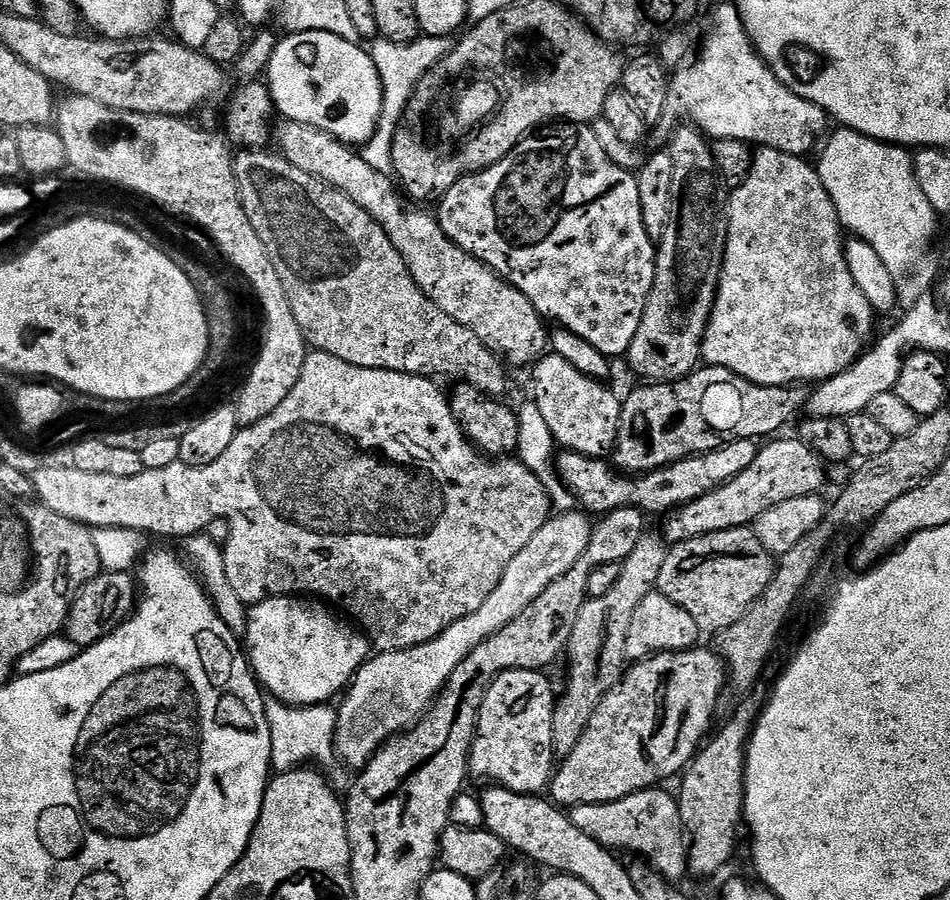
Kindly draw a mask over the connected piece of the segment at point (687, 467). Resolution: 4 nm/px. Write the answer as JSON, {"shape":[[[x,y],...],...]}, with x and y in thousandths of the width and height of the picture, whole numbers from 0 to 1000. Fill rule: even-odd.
{"shape":[[[772,489],[732,507],[724,507],[720,511],[703,517],[702,520],[669,528],[649,522],[639,510],[597,500],[591,501],[583,514],[589,534],[596,539],[605,559],[616,570],[635,571],[645,569],[647,564],[672,564],[679,571],[685,569],[703,571],[717,564],[719,560],[725,560],[727,556],[739,553],[739,549],[781,527],[781,522],[785,522],[789,513],[794,513],[797,501],[798,493],[795,489]]]}

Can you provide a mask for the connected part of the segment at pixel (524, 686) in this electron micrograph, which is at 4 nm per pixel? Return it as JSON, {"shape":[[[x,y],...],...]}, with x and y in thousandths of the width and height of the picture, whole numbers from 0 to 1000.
{"shape":[[[533,744],[520,753],[505,786],[501,819],[493,839],[493,857],[498,863],[511,862],[519,872],[553,882],[568,882],[578,874],[583,861],[581,799],[587,769],[581,766],[580,758],[573,750],[568,744]]]}

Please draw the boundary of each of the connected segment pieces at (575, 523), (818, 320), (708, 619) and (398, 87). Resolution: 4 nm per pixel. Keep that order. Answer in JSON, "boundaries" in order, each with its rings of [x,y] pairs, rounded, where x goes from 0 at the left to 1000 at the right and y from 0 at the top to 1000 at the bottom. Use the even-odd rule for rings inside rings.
{"boundaries":[[[[611,567],[582,572],[536,624],[522,654],[507,673],[503,673],[503,678],[499,678],[499,682],[478,691],[453,713],[429,720],[426,724],[401,724],[384,733],[361,770],[359,782],[356,782],[355,841],[361,848],[363,844],[372,856],[378,856],[409,822],[433,809],[455,786],[474,749],[478,749],[480,741],[513,707],[519,707],[541,691],[541,687],[545,687],[545,682],[549,682],[549,678],[554,678],[554,673],[558,673],[558,669],[562,669],[579,647],[592,642],[592,638],[613,620],[617,607],[621,607],[625,586],[624,579],[618,577],[622,578]]],[[[801,163],[792,174],[792,192],[785,198],[785,202],[776,204],[769,210],[766,220],[766,268],[762,279],[762,299],[758,306],[752,344],[741,372],[737,394],[742,406],[751,409],[763,409],[802,429],[827,431],[831,427],[851,424],[846,422],[862,424],[878,420],[882,416],[886,416],[900,400],[905,399],[919,377],[918,354],[920,354],[920,348],[912,327],[902,318],[899,304],[888,286],[891,262],[886,257],[882,233],[878,229],[874,216],[865,207],[862,190],[856,183],[854,187],[849,182],[851,180],[845,173],[833,173],[823,167]]],[[[791,586],[769,587],[756,593],[743,593],[739,598],[724,600],[721,604],[709,604],[703,610],[701,624],[697,624],[691,657],[705,664],[709,673],[718,673],[731,691],[735,691],[738,703],[753,704],[768,697],[777,687],[781,687],[787,674],[811,651],[817,637],[817,622],[812,613],[802,607]]],[[[400,42],[391,50],[389,57],[394,73],[398,73],[398,82],[402,87],[402,127],[396,141],[396,148],[382,161],[381,172],[394,189],[413,196],[415,192],[415,153],[423,141],[429,123],[429,114],[434,111],[434,103],[442,93],[443,87],[451,83],[460,71],[469,66],[475,58],[477,46],[472,42],[439,42],[433,49],[427,47],[411,47]]]]}

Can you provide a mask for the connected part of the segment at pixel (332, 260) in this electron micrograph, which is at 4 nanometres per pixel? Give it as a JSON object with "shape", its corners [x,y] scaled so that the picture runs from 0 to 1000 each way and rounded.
{"shape":[[[253,167],[247,170],[248,206],[253,212],[255,229],[259,233],[259,242],[263,242],[263,251],[267,251],[267,256],[272,256],[272,264],[276,264],[276,269],[297,309],[297,318],[301,318],[301,327],[305,331],[305,344],[325,383],[334,391],[352,393],[352,398],[360,398],[360,402],[368,402],[368,407],[401,409],[412,413],[452,420],[477,418],[477,423],[503,429],[517,440],[534,441],[534,411],[536,412],[536,410],[533,408],[532,401],[522,392],[517,391],[512,384],[512,380],[507,380],[507,376],[503,376],[503,371],[499,371],[499,367],[491,367],[491,362],[478,358],[478,353],[474,353],[474,349],[465,349],[465,344],[461,344],[461,340],[457,340],[457,336],[453,336],[453,331],[448,331],[448,327],[444,327],[444,322],[440,318],[440,313],[436,313],[423,282],[419,282],[419,278],[415,278],[415,269],[411,269],[411,264],[406,264],[406,256],[402,256],[402,251],[398,251],[398,247],[394,247],[394,242],[381,229],[377,229],[377,224],[373,224],[373,220],[366,220],[360,211],[322,193],[322,189],[314,189],[314,184],[309,184],[289,168],[286,168],[287,170],[282,168]]]}

